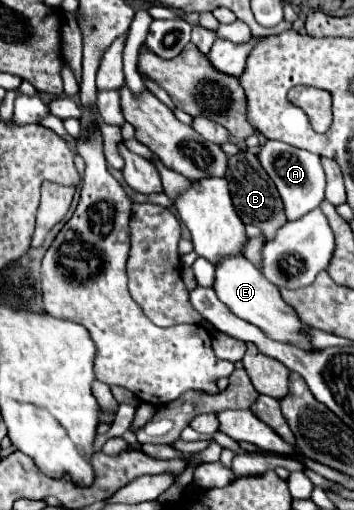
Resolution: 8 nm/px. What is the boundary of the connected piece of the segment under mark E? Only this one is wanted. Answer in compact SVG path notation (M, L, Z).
M227 255L227 257L219 257L219 261L215 263L215 281L213 281L213 289L219 297L219 301L223 301L239 319L257 325L263 333L267 333L267 337L275 339L275 341L283 341L283 343L295 343L301 349L309 349L309 339L307 335L301 333L301 329L305 327L297 317L295 311L281 299L279 289L275 289L275 285L271 285L263 273L245 257L241 255Z

